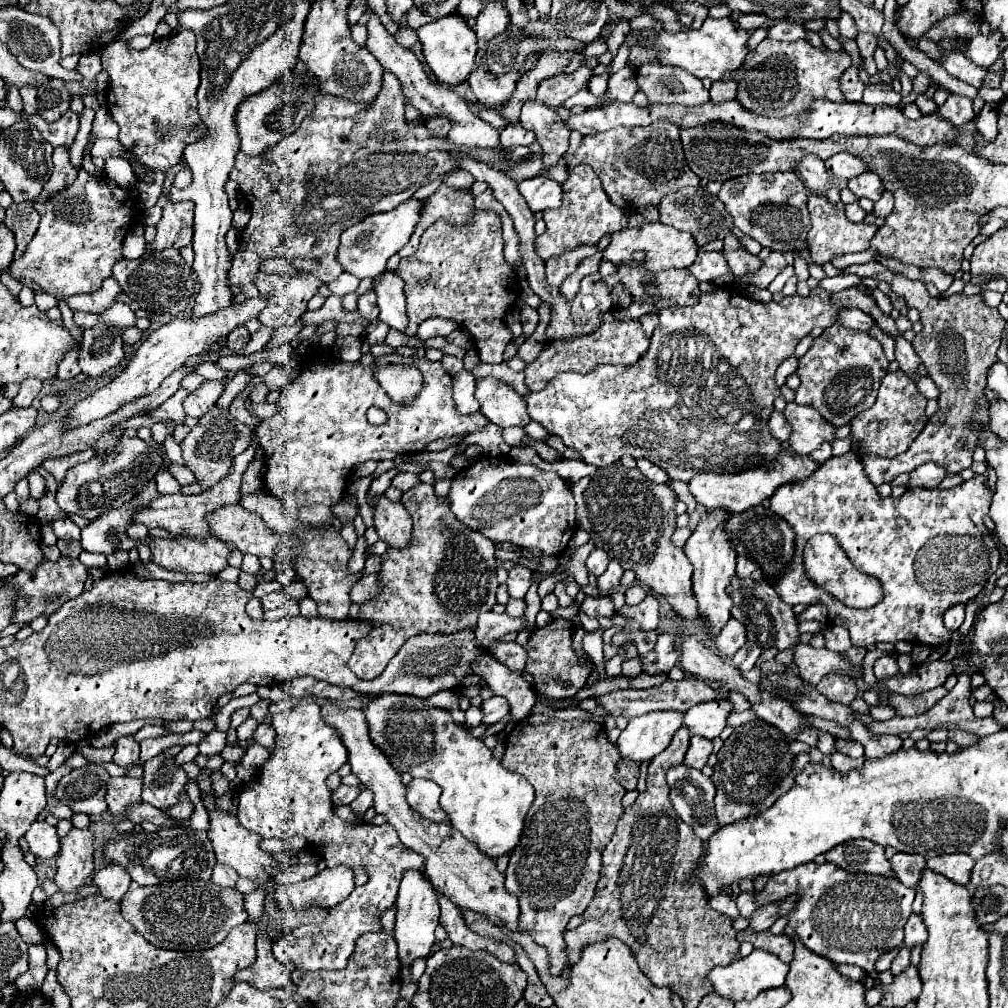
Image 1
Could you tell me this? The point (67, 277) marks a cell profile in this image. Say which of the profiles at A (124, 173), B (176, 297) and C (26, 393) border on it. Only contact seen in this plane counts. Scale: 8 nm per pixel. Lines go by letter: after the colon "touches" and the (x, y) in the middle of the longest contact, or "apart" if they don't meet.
A: touches (117, 182)
B: touches (114, 264)
C: apart

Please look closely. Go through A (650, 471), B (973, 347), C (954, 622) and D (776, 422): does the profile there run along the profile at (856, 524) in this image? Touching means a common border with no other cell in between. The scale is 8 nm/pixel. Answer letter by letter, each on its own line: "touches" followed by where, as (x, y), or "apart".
A: apart
B: touches (865, 472)
C: touches (944, 615)
D: apart

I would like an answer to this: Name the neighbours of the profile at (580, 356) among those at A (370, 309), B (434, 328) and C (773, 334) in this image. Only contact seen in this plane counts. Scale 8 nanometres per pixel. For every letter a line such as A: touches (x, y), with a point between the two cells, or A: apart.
A: apart
B: apart
C: touches (592, 368)

